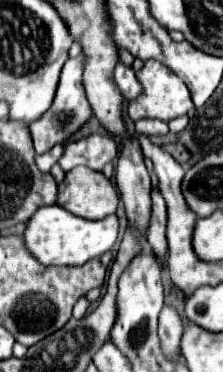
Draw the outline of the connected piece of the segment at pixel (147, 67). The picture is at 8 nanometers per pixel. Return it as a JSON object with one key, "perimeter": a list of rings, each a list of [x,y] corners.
{"perimeter":[[[155,59],[145,61],[143,69],[137,71],[137,77],[141,81],[141,85],[143,85],[143,95],[129,101],[129,105],[127,105],[127,115],[133,121],[143,119],[143,117],[150,117],[151,119],[161,119],[161,121],[169,123],[175,117],[187,115],[189,109],[193,107],[193,101],[191,101],[191,95],[189,95],[189,89],[185,87],[185,83],[181,79],[177,79],[173,75],[173,71],[169,71],[167,67],[163,67]]]}

